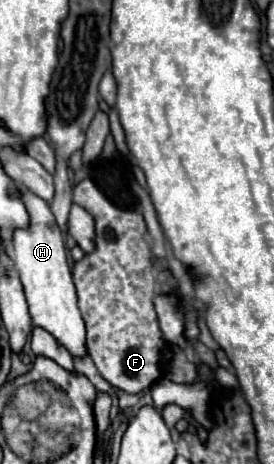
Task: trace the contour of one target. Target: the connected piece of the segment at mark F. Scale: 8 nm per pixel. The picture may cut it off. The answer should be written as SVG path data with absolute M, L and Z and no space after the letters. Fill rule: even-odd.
M84 179L78 185L74 185L72 201L84 207L96 221L96 247L92 253L86 253L80 261L76 261L72 269L72 279L78 291L78 307L86 323L88 355L96 363L100 375L112 387L132 395L144 393L162 377L164 359L164 339L152 303L152 297L156 293L156 277L152 271L152 251L146 241L144 217L138 211L120 209L114 203L110 203L90 179Z

